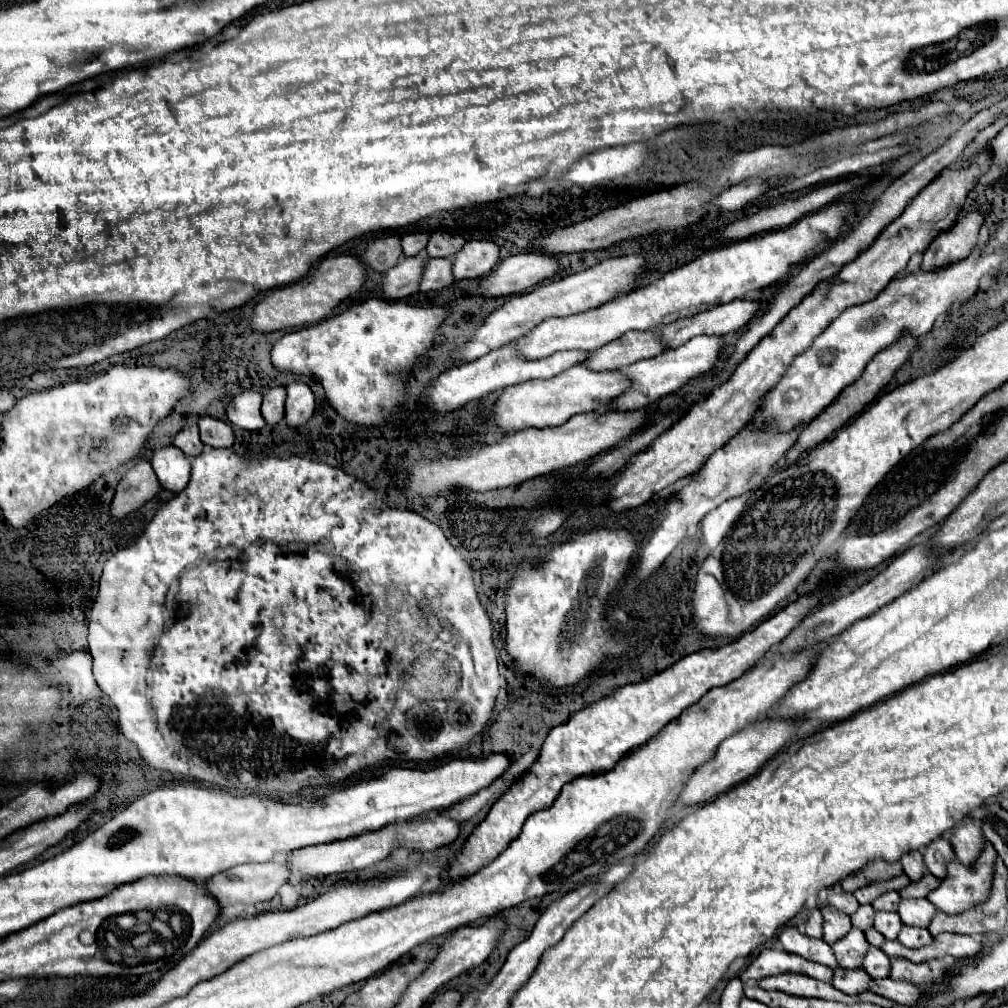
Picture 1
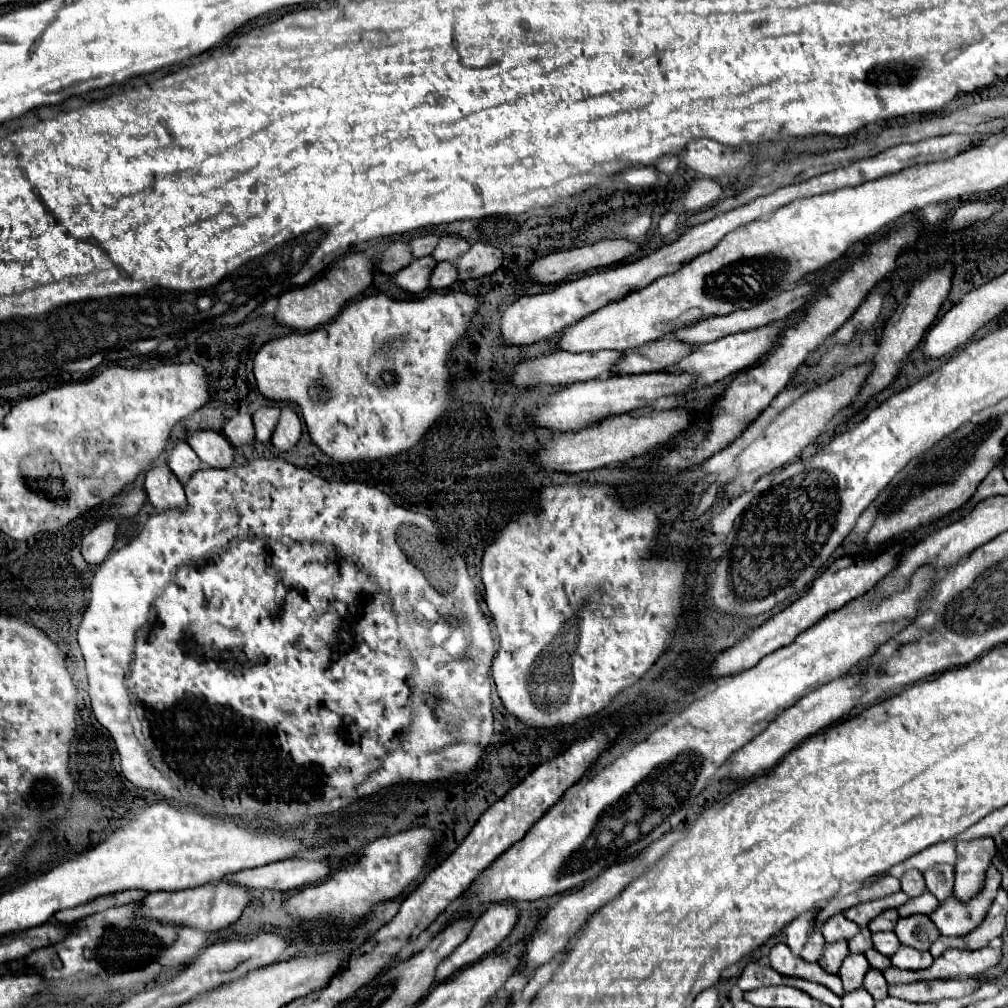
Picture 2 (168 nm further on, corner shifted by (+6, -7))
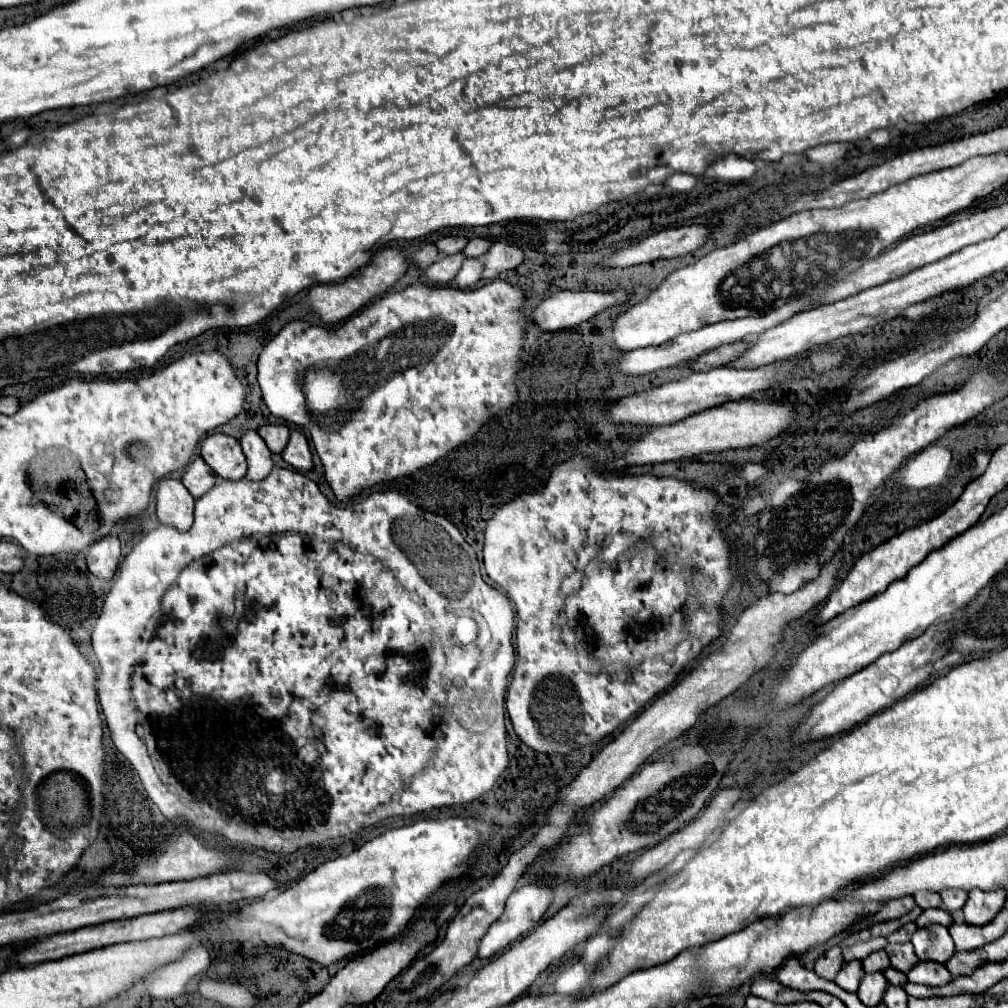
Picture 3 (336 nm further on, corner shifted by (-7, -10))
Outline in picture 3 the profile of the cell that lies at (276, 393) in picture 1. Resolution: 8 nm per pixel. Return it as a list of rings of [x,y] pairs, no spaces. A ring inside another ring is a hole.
[[[265,424],[257,428],[257,434],[265,440],[267,448],[273,454],[281,454],[289,442],[289,428],[283,424]]]

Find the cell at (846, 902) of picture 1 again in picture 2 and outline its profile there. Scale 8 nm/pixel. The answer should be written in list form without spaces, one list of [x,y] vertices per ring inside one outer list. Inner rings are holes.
[[[834,915],[832,919],[828,919],[822,925],[822,935],[826,939],[826,943],[838,941],[838,939],[850,939],[852,935],[856,935],[860,931],[860,927],[856,923],[852,923],[850,919],[844,919],[844,915]]]

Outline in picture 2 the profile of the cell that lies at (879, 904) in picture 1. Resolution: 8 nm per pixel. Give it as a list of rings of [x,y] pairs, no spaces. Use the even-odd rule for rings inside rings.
[[[888,909],[888,911],[880,913],[876,919],[872,919],[872,923],[868,923],[868,927],[870,927],[872,933],[876,933],[876,931],[892,931],[896,921],[898,921],[898,911]]]

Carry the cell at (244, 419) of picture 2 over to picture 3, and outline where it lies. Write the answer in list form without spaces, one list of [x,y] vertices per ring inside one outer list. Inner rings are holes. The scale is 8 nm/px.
[[[253,430],[247,432],[241,438],[241,448],[243,448],[243,454],[247,456],[247,464],[249,464],[247,478],[255,480],[255,482],[261,478],[267,478],[269,472],[273,470],[273,460],[271,460],[271,452],[269,452],[267,444],[261,440],[261,436]]]

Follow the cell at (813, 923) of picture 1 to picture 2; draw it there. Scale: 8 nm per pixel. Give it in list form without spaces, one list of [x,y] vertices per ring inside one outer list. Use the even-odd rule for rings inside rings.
[[[818,929],[812,931],[812,933],[808,935],[808,941],[806,941],[800,957],[806,959],[806,961],[818,961],[820,955],[822,955],[822,951],[824,951],[824,943],[826,943],[826,941],[824,941],[822,933],[820,933]]]

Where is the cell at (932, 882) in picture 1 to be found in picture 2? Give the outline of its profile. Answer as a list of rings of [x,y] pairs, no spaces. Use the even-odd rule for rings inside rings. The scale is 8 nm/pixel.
[[[924,891],[924,895],[918,895],[916,899],[908,899],[908,903],[904,903],[904,907],[898,907],[898,913],[900,913],[900,917],[916,915],[916,913],[930,915],[936,907],[938,907],[938,899],[930,891]]]

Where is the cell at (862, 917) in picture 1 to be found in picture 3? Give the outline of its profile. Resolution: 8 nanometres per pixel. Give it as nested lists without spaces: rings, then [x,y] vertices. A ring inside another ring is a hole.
[[[883,950],[873,952],[869,958],[863,960],[863,970],[865,970],[867,974],[883,972],[883,970],[887,970],[887,968],[889,968],[889,958],[887,958],[887,954],[885,954]]]

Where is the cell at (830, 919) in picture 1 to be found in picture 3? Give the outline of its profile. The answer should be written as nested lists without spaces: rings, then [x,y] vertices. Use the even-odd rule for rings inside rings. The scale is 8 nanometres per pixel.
[[[857,960],[855,962],[845,962],[843,968],[839,970],[837,978],[835,978],[835,984],[841,986],[843,990],[847,990],[847,992],[857,992],[857,986],[859,986],[863,974],[865,972],[863,972],[861,962],[857,962]]]

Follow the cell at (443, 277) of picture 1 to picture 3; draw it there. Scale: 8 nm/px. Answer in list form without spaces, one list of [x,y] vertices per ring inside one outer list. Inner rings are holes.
[[[467,258],[467,260],[463,262],[463,268],[459,270],[459,274],[455,276],[453,284],[459,286],[459,288],[471,288],[471,286],[475,286],[475,284],[481,280],[481,270],[483,270],[481,260],[477,260],[477,258]]]

